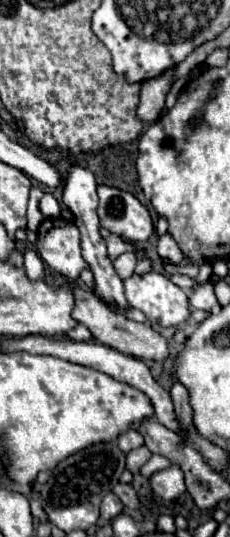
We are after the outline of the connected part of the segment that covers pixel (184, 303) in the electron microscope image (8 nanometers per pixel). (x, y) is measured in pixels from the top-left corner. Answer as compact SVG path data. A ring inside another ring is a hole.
M133 274L123 284L129 306L141 310L151 324L179 326L191 316L187 294L165 274Z

